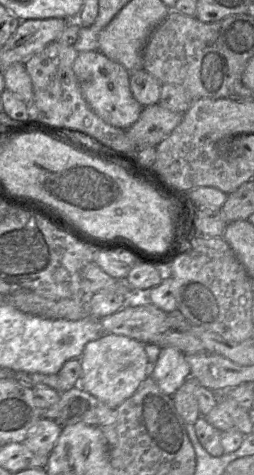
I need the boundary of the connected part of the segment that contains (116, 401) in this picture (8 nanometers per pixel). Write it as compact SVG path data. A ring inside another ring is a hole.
M104 334L90 341L83 350L80 363L82 374L79 386L113 409L131 397L147 378L145 344L122 335Z

